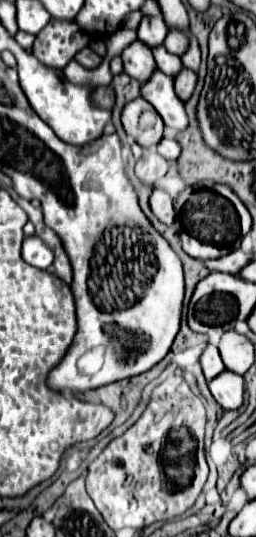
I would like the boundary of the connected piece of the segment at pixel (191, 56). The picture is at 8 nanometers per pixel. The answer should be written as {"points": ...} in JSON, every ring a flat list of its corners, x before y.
{"points":[[186,31,186,35,188,35,188,39,190,39,190,45,188,45,184,57,180,57,180,59,182,59,182,65,188,67,188,69,198,71,198,67,200,67,200,47,198,47,196,37,194,37,190,31]]}

